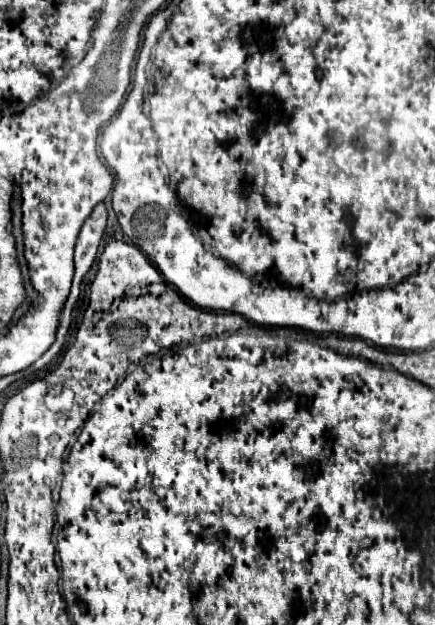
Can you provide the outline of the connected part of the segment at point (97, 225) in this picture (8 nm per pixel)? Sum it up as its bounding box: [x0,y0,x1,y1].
[64,202,106,328]

